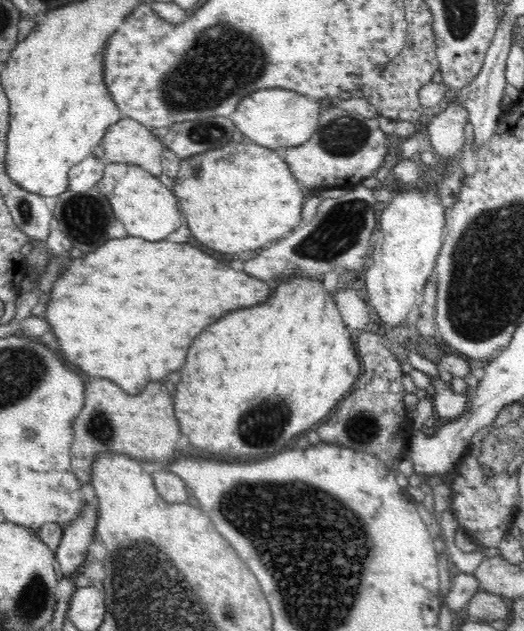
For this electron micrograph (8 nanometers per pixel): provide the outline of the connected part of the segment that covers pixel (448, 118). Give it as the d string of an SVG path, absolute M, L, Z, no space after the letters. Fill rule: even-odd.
M452 101L448 108L427 125L428 139L442 159L456 159L464 145L464 128L469 123L468 112L460 102Z

